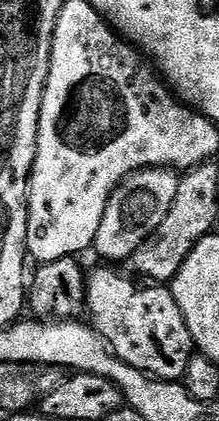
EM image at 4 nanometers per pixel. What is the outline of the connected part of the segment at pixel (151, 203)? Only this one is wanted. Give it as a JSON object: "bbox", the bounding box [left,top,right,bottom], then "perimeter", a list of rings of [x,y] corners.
{"bbox":[93,168,179,264],"perimeter":[[[169,168],[153,170],[135,170],[129,174],[112,192],[108,200],[108,208],[104,208],[104,216],[100,220],[100,228],[96,232],[93,253],[98,253],[102,260],[110,264],[125,263],[160,228],[160,220],[168,216],[168,208],[172,208],[172,200],[176,200],[176,188],[179,175]]]}

